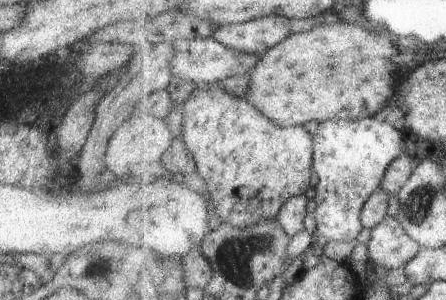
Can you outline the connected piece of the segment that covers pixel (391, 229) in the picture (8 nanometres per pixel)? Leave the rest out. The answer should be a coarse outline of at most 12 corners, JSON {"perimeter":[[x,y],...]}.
{"perimeter":[[398,216],[372,231],[369,257],[405,268],[423,246]]}

